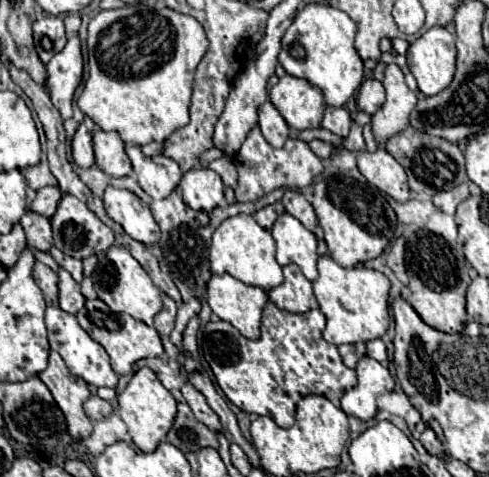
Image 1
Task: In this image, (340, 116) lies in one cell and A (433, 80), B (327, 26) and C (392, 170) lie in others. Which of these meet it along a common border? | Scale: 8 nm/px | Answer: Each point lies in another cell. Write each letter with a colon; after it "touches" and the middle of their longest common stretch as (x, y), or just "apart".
A: apart
B: touches (334, 106)
C: apart

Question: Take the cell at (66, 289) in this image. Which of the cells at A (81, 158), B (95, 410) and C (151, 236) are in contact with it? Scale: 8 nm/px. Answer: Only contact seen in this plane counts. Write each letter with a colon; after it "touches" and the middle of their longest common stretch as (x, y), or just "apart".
A: apart
B: apart
C: apart

